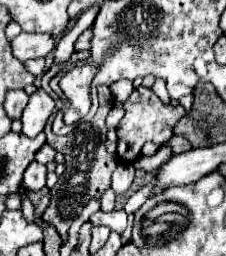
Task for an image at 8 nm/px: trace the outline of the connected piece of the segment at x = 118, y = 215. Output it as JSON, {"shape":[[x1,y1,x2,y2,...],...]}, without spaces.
{"shape":[[98,210,96,214,90,216,90,222,92,222,94,226,104,224,104,226,108,226,110,230,124,232,124,228,126,228,126,212,124,212,124,210,112,210,112,212,102,212,102,210]]}

